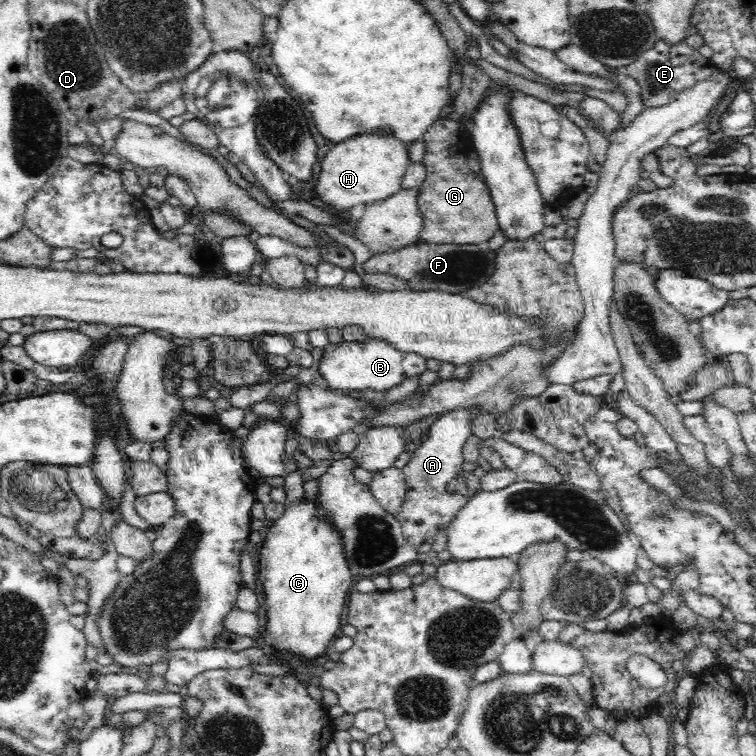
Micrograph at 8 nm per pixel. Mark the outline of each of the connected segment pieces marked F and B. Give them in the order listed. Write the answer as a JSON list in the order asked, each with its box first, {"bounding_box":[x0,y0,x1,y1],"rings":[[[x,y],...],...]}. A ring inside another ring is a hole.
[{"bounding_box":[363,242,496,294],"rings":[[[488,242],[478,245],[420,243],[397,252],[375,254],[363,263],[363,269],[368,274],[390,274],[402,278],[408,282],[408,290],[439,290],[450,294],[466,294],[470,288],[484,284],[488,277],[492,276],[496,268],[495,258],[496,251],[490,250]]]},{"bounding_box":[318,337,428,392],"rings":[[[368,337],[365,341],[328,343],[323,349],[318,372],[326,379],[328,388],[336,392],[360,391],[366,388],[385,392],[398,386],[405,378],[420,377],[428,370],[426,357],[413,352],[402,352],[392,343],[378,337]]]}]

